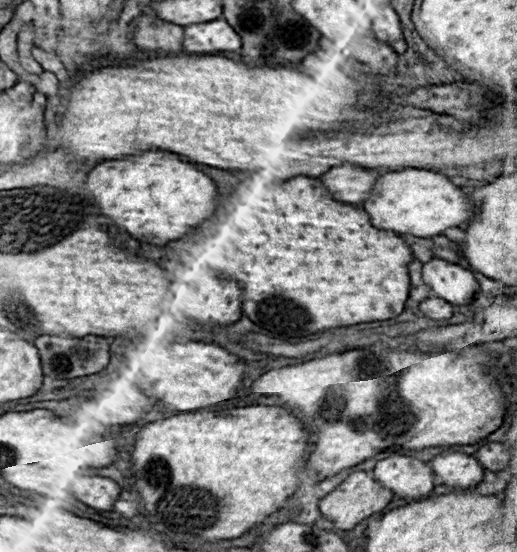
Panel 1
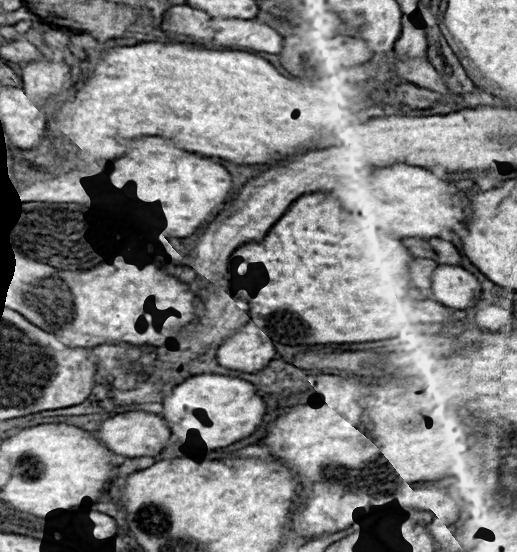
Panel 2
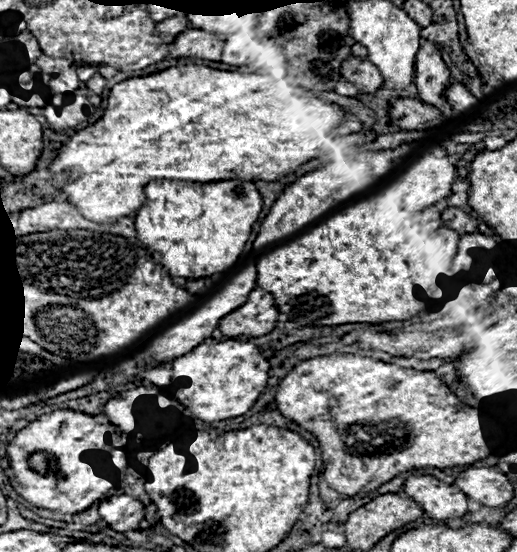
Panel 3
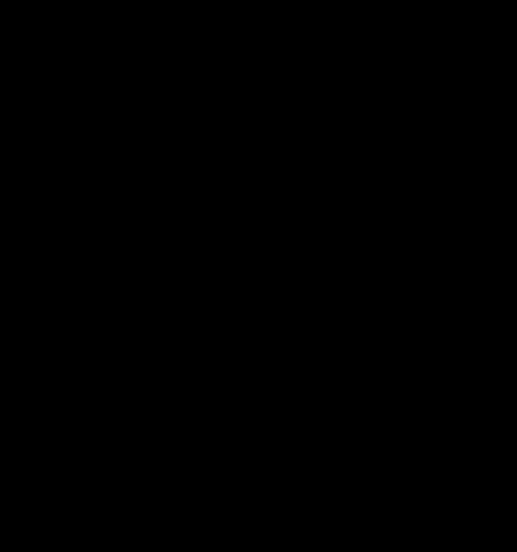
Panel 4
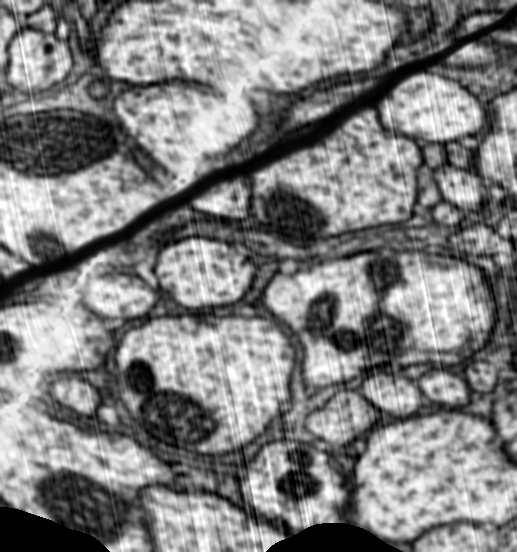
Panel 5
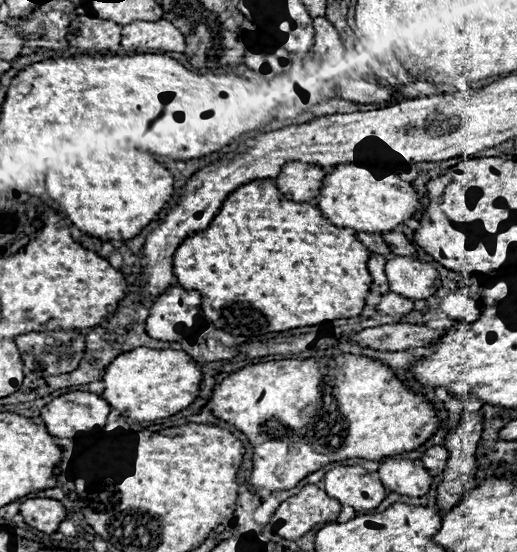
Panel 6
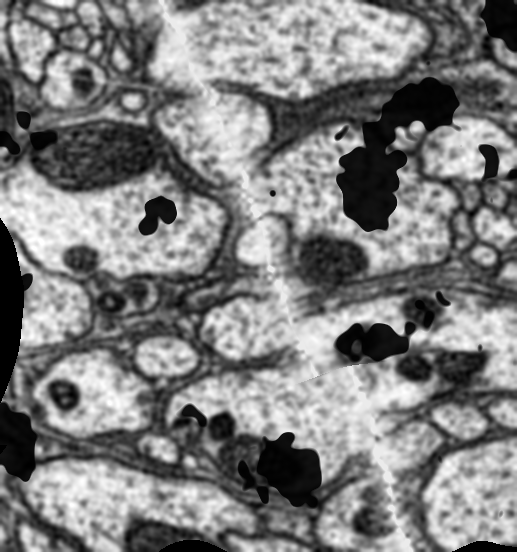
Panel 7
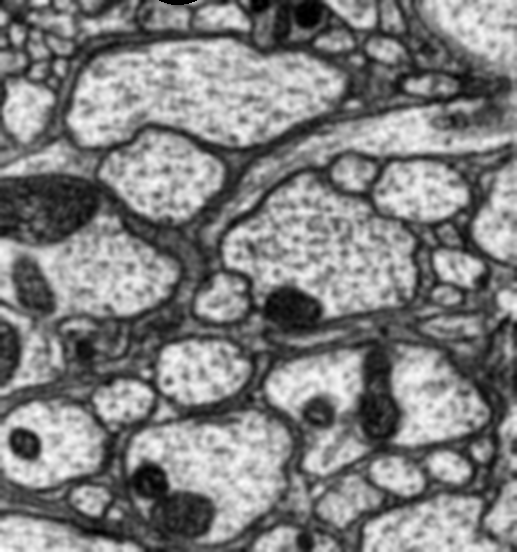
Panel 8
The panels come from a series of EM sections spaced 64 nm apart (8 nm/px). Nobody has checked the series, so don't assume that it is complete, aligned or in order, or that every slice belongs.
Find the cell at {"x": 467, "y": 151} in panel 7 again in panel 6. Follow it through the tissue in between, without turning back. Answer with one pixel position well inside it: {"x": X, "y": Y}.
{"x": 361, "y": 197}

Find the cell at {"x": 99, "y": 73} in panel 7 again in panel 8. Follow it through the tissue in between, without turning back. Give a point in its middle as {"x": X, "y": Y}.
{"x": 28, "y": 110}

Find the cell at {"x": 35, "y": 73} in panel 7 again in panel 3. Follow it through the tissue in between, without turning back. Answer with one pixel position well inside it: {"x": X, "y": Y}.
{"x": 16, "y": 137}

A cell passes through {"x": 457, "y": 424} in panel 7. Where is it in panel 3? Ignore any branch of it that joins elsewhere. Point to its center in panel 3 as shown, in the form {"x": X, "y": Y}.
{"x": 441, "y": 501}

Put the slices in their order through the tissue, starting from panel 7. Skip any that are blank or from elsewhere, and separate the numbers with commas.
7, 5, 1, 8, 6, 2, 3

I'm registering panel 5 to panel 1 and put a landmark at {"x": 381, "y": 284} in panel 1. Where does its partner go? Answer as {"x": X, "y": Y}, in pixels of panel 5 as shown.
{"x": 388, "y": 186}

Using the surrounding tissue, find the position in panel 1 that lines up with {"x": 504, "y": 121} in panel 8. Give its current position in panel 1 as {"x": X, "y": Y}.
{"x": 498, "y": 136}

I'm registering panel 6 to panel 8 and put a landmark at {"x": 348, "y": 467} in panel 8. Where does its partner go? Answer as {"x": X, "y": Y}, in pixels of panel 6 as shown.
{"x": 305, "y": 477}

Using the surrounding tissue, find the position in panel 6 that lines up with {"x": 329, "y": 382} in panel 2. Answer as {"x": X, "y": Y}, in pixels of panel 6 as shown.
{"x": 288, "y": 367}

